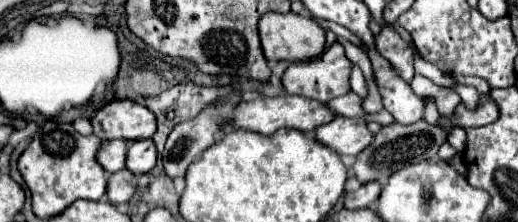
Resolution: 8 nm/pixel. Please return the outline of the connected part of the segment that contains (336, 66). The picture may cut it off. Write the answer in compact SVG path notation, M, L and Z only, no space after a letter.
M333 44L329 50L325 50L323 54L319 54L317 58L309 60L309 62L299 62L299 64L291 64L285 74L283 74L283 88L285 94L291 96L305 96L311 100L319 100L319 102L329 102L337 96L343 96L349 92L349 76L351 76L351 62L345 56L345 50L341 44Z

